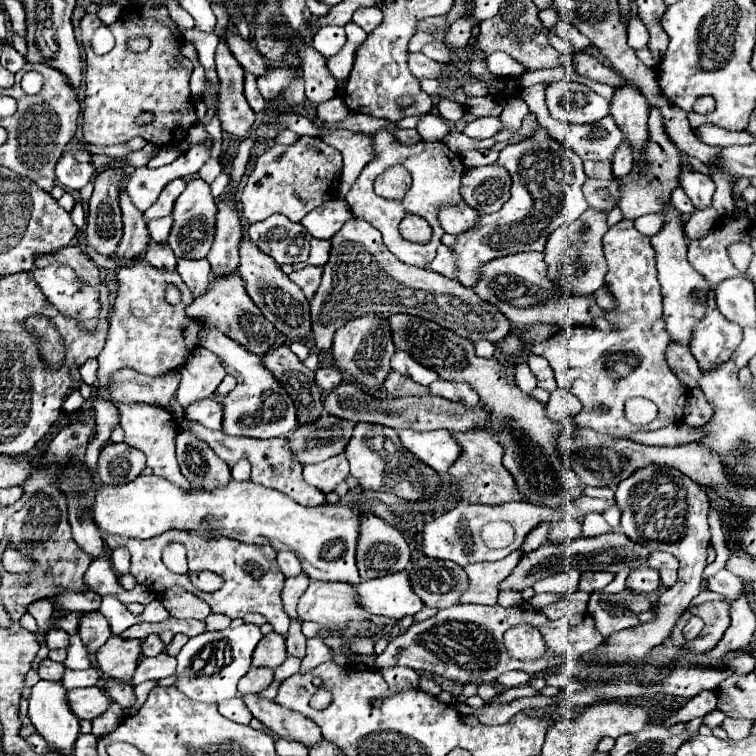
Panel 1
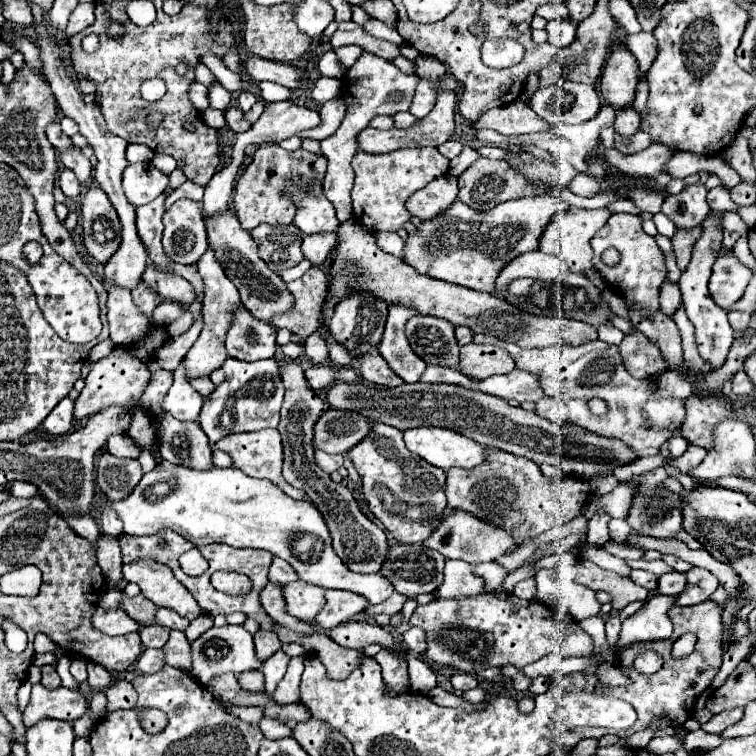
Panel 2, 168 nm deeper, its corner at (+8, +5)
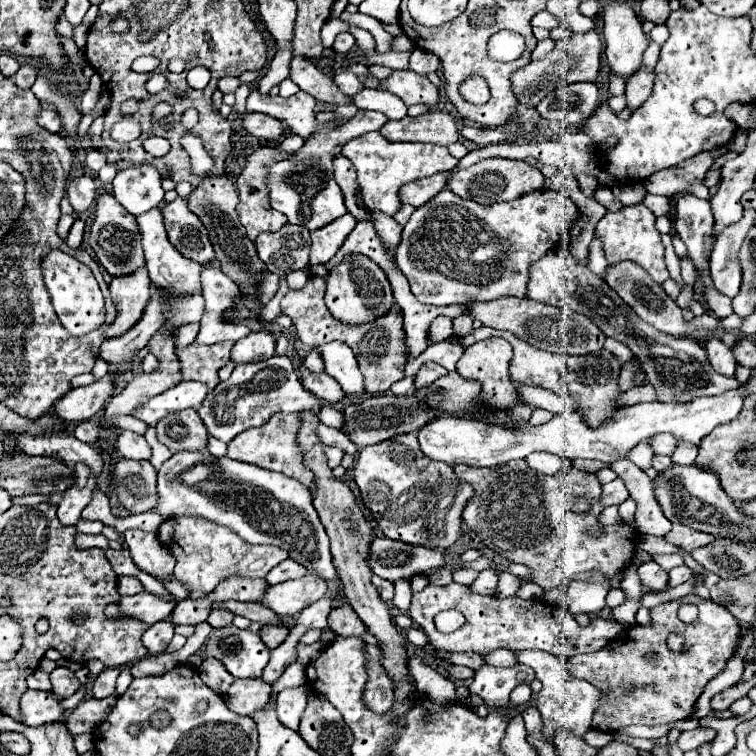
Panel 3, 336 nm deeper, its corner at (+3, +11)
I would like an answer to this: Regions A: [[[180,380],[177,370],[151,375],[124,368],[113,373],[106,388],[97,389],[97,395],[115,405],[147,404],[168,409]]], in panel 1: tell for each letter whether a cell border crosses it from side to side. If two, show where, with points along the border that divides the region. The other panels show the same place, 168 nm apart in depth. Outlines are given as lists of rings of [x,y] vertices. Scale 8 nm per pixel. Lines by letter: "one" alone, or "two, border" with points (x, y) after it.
A: one

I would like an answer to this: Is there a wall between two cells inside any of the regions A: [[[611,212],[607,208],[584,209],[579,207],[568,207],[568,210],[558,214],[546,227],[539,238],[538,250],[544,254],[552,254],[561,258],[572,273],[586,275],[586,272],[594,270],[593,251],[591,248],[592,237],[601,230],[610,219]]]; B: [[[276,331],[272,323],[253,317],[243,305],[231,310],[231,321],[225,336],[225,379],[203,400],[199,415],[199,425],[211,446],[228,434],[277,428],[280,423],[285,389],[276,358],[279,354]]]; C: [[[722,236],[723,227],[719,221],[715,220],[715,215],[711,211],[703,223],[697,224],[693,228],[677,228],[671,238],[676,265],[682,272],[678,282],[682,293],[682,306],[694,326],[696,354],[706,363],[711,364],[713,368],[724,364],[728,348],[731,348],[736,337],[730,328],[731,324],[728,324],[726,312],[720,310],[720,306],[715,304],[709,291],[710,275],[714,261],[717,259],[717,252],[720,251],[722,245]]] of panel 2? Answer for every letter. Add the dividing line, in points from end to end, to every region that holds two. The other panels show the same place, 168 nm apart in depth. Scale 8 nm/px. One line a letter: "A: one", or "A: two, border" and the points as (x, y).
A: one
B: two, border (226, 356), (237, 357), (245, 361), (275, 357)
C: two, border (702, 223), (702, 231), (693, 243), (691, 256), (682, 273)

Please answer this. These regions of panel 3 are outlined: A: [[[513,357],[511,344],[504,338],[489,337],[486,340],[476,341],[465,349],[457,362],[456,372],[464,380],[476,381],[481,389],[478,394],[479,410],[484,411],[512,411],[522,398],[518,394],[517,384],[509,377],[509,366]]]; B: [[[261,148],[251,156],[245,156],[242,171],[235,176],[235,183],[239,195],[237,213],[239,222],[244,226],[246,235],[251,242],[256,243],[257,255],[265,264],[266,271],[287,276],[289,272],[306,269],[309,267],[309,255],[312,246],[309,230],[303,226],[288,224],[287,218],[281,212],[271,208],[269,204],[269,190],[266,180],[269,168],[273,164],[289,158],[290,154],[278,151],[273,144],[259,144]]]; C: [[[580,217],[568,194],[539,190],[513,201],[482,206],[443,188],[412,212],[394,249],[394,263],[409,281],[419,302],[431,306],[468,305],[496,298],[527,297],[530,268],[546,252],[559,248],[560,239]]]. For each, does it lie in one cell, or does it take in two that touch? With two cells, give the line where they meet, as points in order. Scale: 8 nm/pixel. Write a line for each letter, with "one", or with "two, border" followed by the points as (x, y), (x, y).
A: one
B: two, border (287, 224), (285, 223), (276, 231), (263, 231), (255, 239), (256, 242)
C: one

